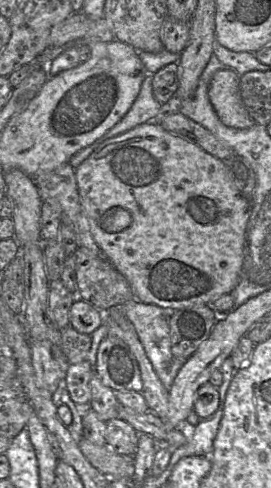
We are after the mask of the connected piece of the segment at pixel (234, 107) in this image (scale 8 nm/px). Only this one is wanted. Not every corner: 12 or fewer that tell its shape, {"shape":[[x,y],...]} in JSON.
{"shape":[[220,69],[208,95],[224,125],[255,122],[243,104],[240,76]]}

